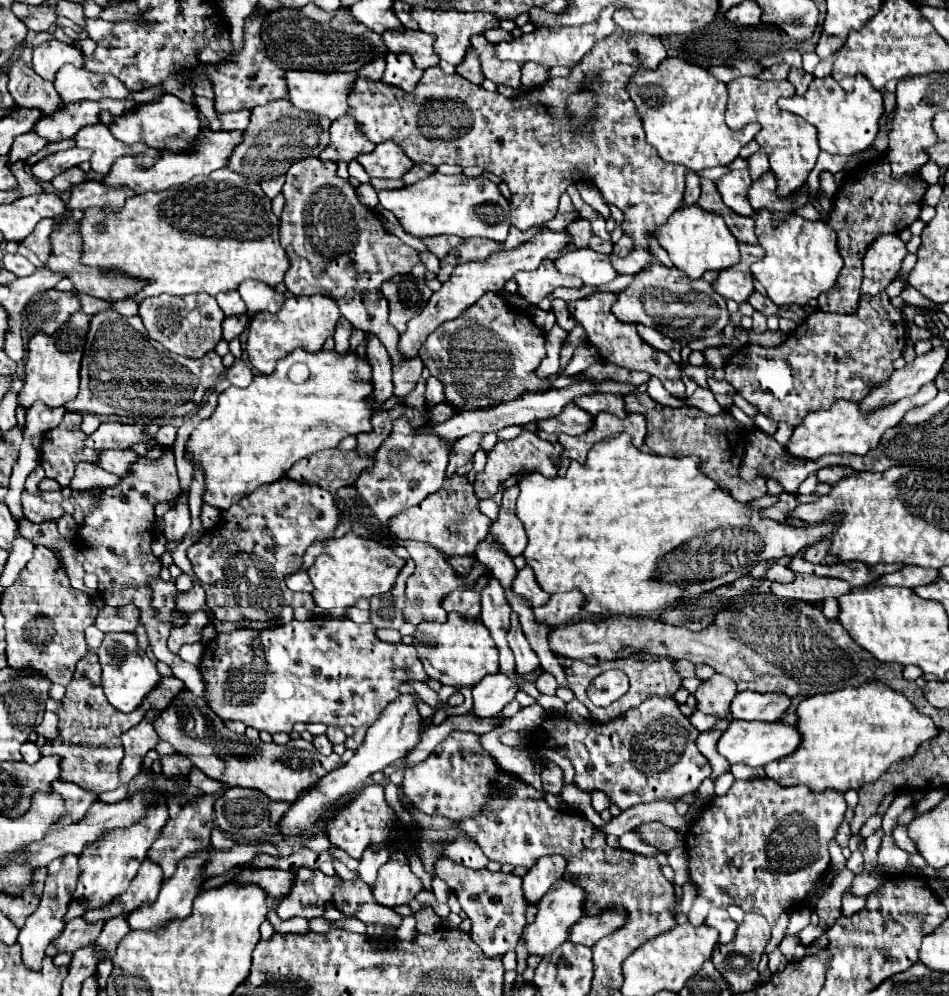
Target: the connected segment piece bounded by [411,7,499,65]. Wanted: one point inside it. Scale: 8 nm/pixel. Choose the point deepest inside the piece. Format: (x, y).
(452, 29)

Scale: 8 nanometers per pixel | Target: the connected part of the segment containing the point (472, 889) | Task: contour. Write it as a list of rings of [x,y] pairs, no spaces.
[[[439,859],[435,863],[435,875],[441,877],[457,895],[461,909],[471,919],[471,931],[469,931],[471,939],[481,947],[485,955],[495,957],[515,949],[519,931],[523,929],[525,923],[525,905],[527,905],[521,877],[503,871],[469,869],[449,859]]]

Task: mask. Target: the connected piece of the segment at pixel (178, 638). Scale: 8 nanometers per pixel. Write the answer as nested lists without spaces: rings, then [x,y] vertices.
[[[173,629],[173,631],[169,633],[167,647],[169,647],[173,653],[177,653],[183,643],[195,643],[195,641],[199,641],[199,639],[201,639],[199,633],[183,633],[181,629]]]

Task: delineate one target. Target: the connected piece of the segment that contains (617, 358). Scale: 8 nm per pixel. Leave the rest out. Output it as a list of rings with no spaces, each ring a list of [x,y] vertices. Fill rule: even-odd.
[[[599,291],[599,293],[591,293],[577,301],[569,301],[569,311],[577,319],[577,323],[583,325],[583,329],[587,331],[589,345],[593,345],[597,349],[597,353],[603,361],[615,363],[615,365],[631,369],[631,371],[645,371],[645,373],[661,379],[663,387],[671,395],[683,395],[685,385],[681,381],[681,369],[671,361],[671,357],[667,353],[647,345],[637,335],[637,329],[633,323],[623,323],[623,321],[615,319],[615,315],[611,315],[613,301],[615,301],[615,293],[611,293],[611,291]]]

